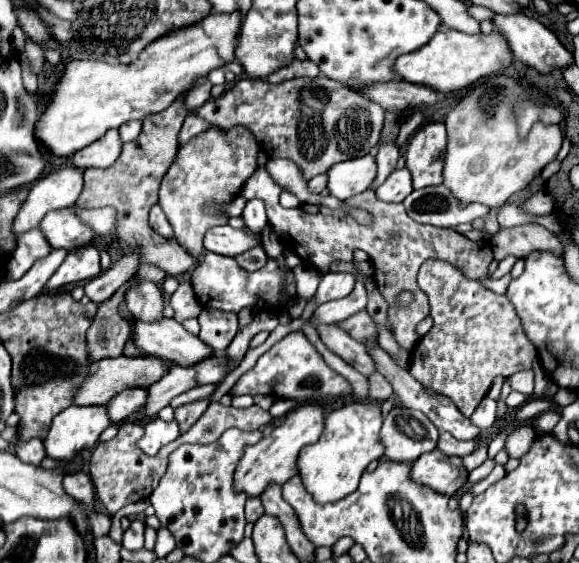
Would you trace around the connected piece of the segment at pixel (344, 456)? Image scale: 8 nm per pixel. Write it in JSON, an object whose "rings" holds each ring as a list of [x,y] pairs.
{"rings":[[[349,403],[331,411],[325,419],[323,435],[317,443],[305,445],[299,453],[297,465],[299,475],[307,491],[313,493],[315,501],[329,503],[353,493],[359,485],[359,477],[365,467],[383,457],[383,443],[379,439],[379,429],[383,425],[383,413],[379,403]]]}

